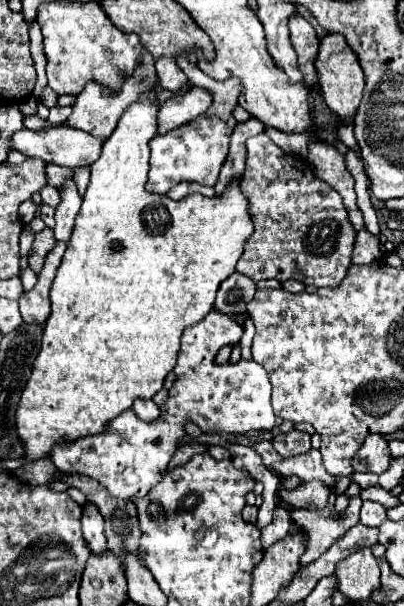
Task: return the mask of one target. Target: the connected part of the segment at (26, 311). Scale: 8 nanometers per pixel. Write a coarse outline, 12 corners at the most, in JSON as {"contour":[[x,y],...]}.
{"contour":[[66,242],[46,256],[38,282],[20,298],[20,314],[30,324],[50,316],[50,288]]}

